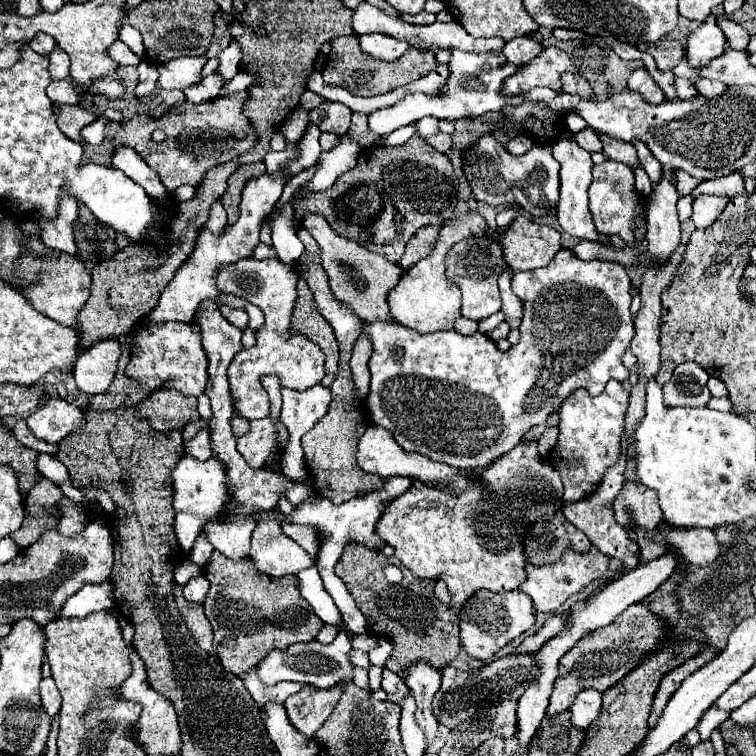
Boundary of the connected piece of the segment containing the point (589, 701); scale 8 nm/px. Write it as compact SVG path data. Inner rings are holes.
M595 689L581 691L569 707L571 725L575 725L577 729L587 729L595 721L595 717L599 717L599 709L601 709L601 693Z

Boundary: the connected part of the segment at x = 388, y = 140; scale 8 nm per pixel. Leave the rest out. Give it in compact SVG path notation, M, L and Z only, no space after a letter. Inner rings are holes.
M415 125L399 127L397 131L393 131L393 133L389 133L387 137L383 137L383 139L379 141L379 145L383 143L383 147L399 147L399 145L403 145L413 133L415 133Z

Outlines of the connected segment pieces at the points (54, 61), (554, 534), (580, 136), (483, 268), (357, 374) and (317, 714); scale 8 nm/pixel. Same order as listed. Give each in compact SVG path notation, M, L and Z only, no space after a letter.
M55 49L51 55L49 55L49 73L51 73L51 79L53 81L63 81L63 79L71 79L71 73L69 73L69 57L63 49Z
M559 511L551 521L535 523L525 539L525 557L535 565L559 561L567 549L587 553L591 549L591 541L563 517L563 511Z
M583 129L583 131L579 131L579 133L575 133L573 135L573 139L575 139L575 143L579 143L583 149L587 149L587 151L601 151L601 141L599 141L599 137L597 137L597 133L593 131L593 129Z
M463 239L459 241L447 255L447 277L459 285L463 293L463 307L461 315L467 319L481 321L501 309L501 297L497 279L505 267L503 249L493 239Z
M361 335L355 343L353 357L351 357L351 373L353 373L353 383L357 387L357 399L365 401L365 395L369 391L369 357L371 357L371 343L365 335Z
M305 685L299 693L291 695L285 701L289 721L307 737L313 737L315 731L327 721L329 713L335 709L341 697L341 685L331 689L313 689Z

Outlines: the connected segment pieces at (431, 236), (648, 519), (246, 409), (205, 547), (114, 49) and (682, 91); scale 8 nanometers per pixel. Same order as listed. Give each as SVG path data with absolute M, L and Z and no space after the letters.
M423 227L423 229L419 229L419 233L415 233L409 239L409 243L405 247L405 255L399 261L399 265L403 269L409 269L417 261L421 261L423 257L427 257L433 251L433 245L435 245L437 237L439 237L439 227Z
M625 481L623 489L617 493L613 501L613 513L619 525L633 525L635 529L641 529L645 531L647 539L653 537L653 531L663 521L657 493L633 481Z
M235 401L235 411L249 421L261 419L261 417L269 415L269 401Z
M201 533L201 535L199 535L199 539L195 541L195 545L193 545L191 553L189 553L189 559L191 559L195 565L203 567L203 565L207 565L207 561L209 561L211 553L213 553L213 545L211 545L211 543L207 543L207 539L205 539L205 537L203 537L203 533Z
M119 39L107 49L107 55L117 63L117 65L139 65L139 57Z
M675 77L675 91L679 99L691 99L697 95L697 89L693 87L693 83L687 79L679 79L679 77Z

